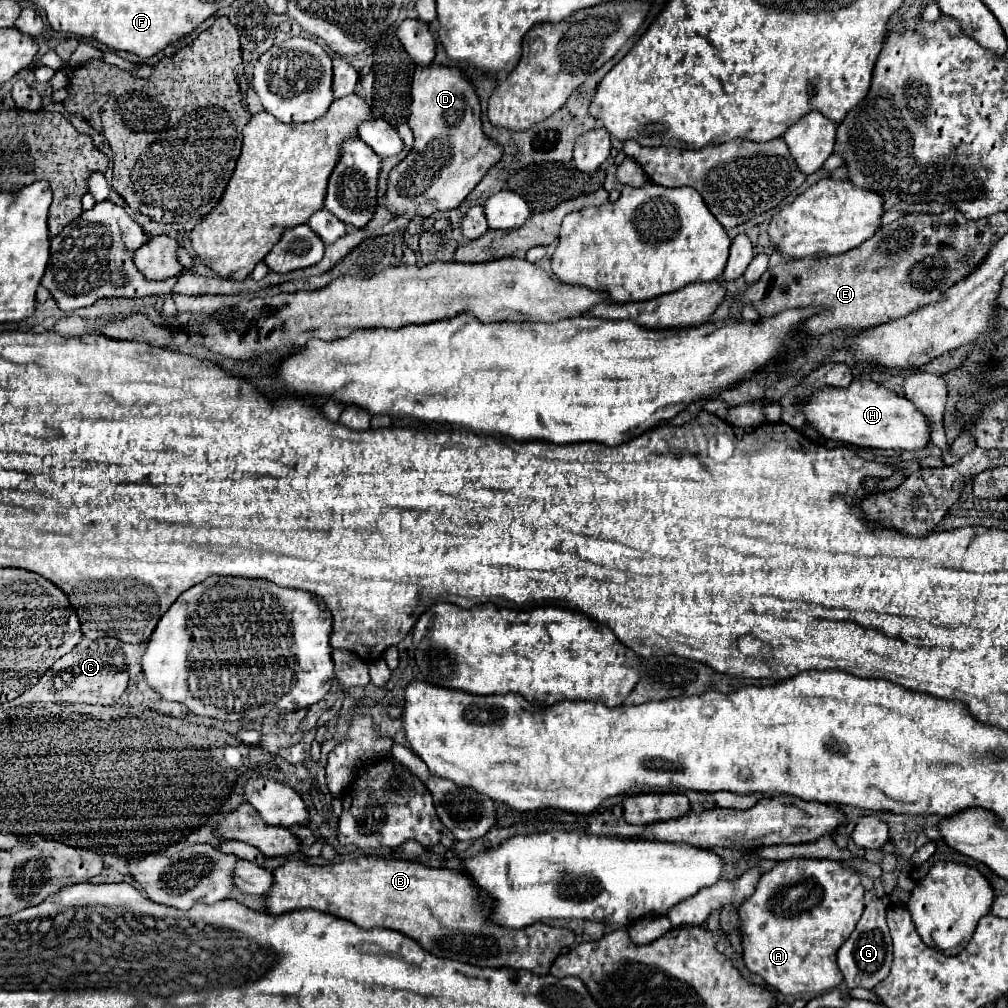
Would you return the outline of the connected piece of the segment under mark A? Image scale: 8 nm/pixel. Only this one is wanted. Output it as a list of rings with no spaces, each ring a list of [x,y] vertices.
[[[794,858],[768,870],[756,892],[740,906],[740,928],[744,930],[744,962],[750,972],[762,976],[770,986],[786,996],[822,994],[842,982],[842,972],[836,964],[836,952],[852,934],[856,922],[864,912],[864,888],[860,874],[836,860]]]

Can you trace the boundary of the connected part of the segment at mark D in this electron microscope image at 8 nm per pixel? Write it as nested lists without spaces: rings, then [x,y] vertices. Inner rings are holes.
[[[430,64],[426,68],[416,68],[414,82],[412,82],[412,102],[410,102],[410,116],[408,124],[414,134],[414,146],[408,152],[408,156],[390,170],[388,174],[388,186],[384,196],[384,206],[394,216],[430,216],[440,210],[452,210],[458,208],[458,204],[472,192],[472,188],[482,180],[482,176],[494,166],[502,152],[500,146],[488,140],[482,132],[480,122],[480,102],[478,96],[466,78],[462,78],[462,72],[448,66],[436,66]]]

